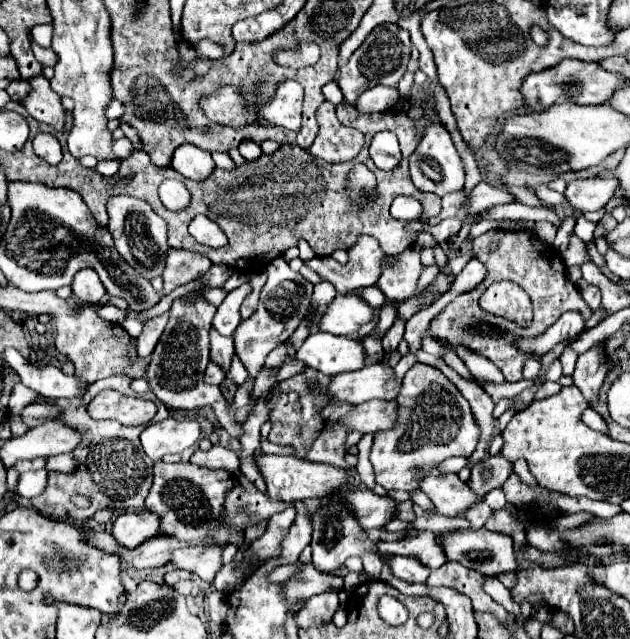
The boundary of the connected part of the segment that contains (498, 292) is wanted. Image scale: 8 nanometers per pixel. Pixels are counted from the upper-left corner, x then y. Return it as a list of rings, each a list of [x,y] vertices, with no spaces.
[[[512,281],[492,283],[480,297],[480,307],[488,313],[502,315],[508,319],[528,319],[532,303],[528,293]]]

